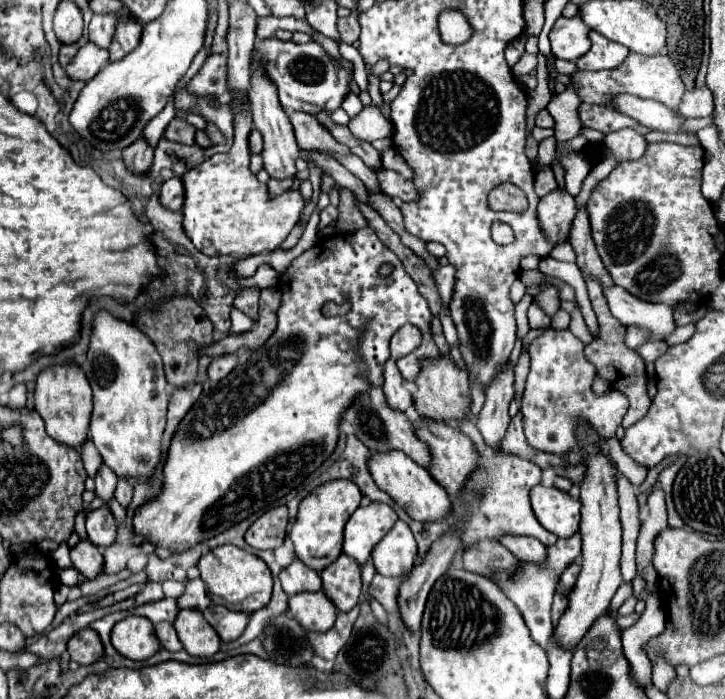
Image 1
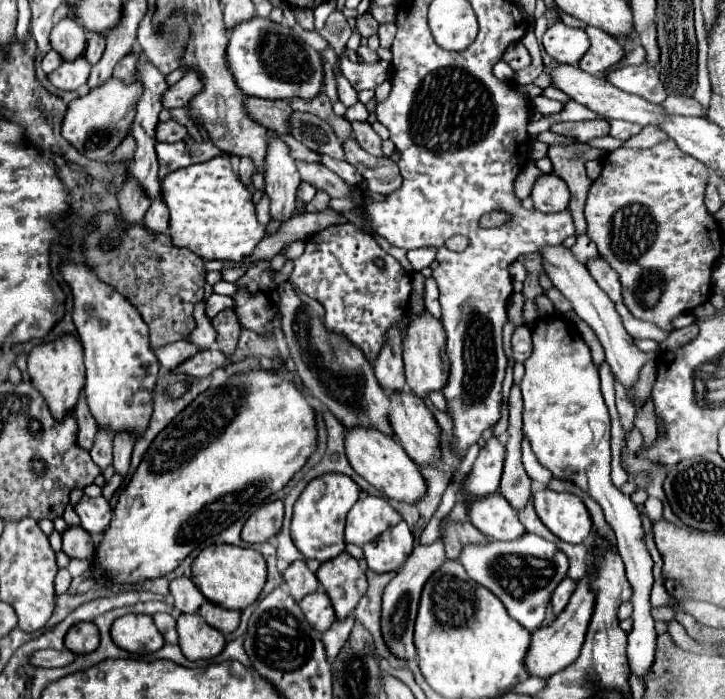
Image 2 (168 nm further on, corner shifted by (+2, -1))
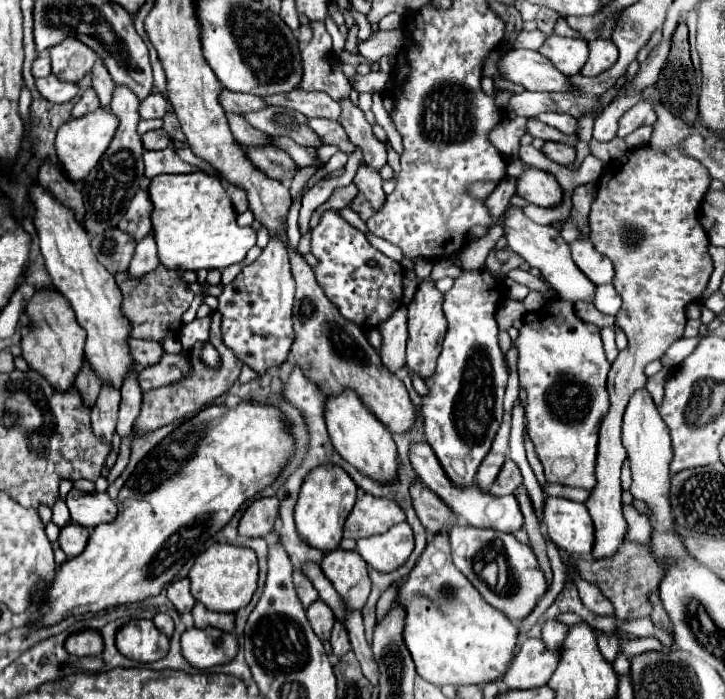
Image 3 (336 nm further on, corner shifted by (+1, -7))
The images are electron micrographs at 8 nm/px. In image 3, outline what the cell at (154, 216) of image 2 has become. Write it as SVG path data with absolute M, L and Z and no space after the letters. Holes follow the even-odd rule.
M150 231L150 235L146 235L146 239L142 239L142 243L136 245L134 257L130 261L130 275L140 277L148 271L152 271L154 267L158 267L158 253L156 253L156 241L154 241L154 231Z

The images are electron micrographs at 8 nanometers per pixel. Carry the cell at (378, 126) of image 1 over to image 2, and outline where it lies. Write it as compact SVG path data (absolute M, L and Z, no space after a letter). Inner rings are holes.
M357 101L355 105L351 105L351 107L347 109L347 113L345 113L345 117L347 117L349 121L367 121L367 117L369 117L369 113L367 113L367 109L365 109L365 105L363 105L361 101Z

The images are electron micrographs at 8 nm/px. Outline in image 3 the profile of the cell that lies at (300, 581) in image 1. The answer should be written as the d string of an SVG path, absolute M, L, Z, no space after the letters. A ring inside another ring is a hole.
M294 571L292 579L294 579L294 587L296 587L296 593L298 593L298 599L302 601L304 607L308 607L310 603L314 603L319 598L314 585L310 583L310 579L306 579L306 575L302 571Z

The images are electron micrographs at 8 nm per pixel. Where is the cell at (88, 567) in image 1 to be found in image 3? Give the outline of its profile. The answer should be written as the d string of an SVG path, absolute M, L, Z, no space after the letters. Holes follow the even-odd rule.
M70 523L60 531L60 539L58 539L60 549L68 555L68 559L74 559L84 551L84 547L88 543L88 535L90 533L84 527Z

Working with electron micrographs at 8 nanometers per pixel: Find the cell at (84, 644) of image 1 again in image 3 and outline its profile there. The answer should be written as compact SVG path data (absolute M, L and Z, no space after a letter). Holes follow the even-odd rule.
M82 629L76 633L70 633L66 643L66 651L72 657L86 657L86 655L100 655L104 645L102 645L102 635L96 629Z

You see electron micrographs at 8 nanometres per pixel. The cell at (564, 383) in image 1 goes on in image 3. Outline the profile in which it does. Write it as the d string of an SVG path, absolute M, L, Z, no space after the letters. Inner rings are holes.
M554 299L546 303L542 309L526 313L516 345L518 345L520 385L526 389L524 413L526 413L528 437L534 443L536 455L544 465L546 481L568 487L580 487L592 493L596 483L594 467L598 455L598 431L610 407L606 391L606 375L610 371L610 363L604 357L600 329L578 319L568 301Z

